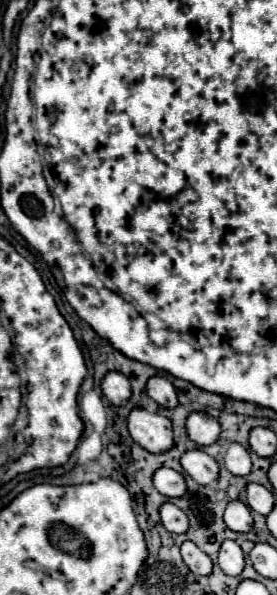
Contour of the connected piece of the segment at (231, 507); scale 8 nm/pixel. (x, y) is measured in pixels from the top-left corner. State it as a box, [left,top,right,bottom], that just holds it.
[225,500,253,532]

